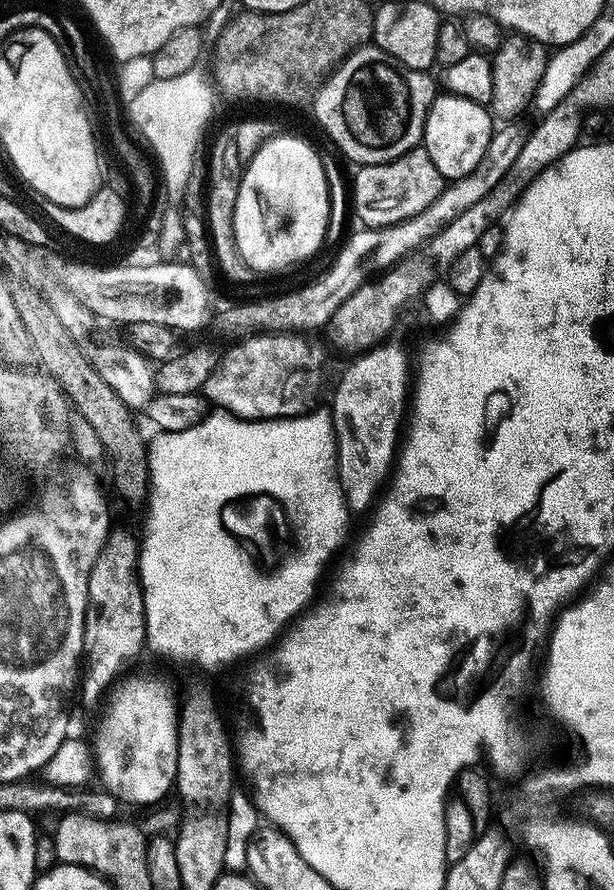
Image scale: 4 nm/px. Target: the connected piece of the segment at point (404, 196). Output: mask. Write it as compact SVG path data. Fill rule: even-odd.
M417 146L394 158L385 164L366 164L355 169L356 177L352 180L352 204L356 207L356 216L361 225L369 228L387 228L390 224L397 224L403 220L419 217L428 207L436 204L438 194L446 187L442 174L438 174L438 166L430 158L430 154L423 146Z

